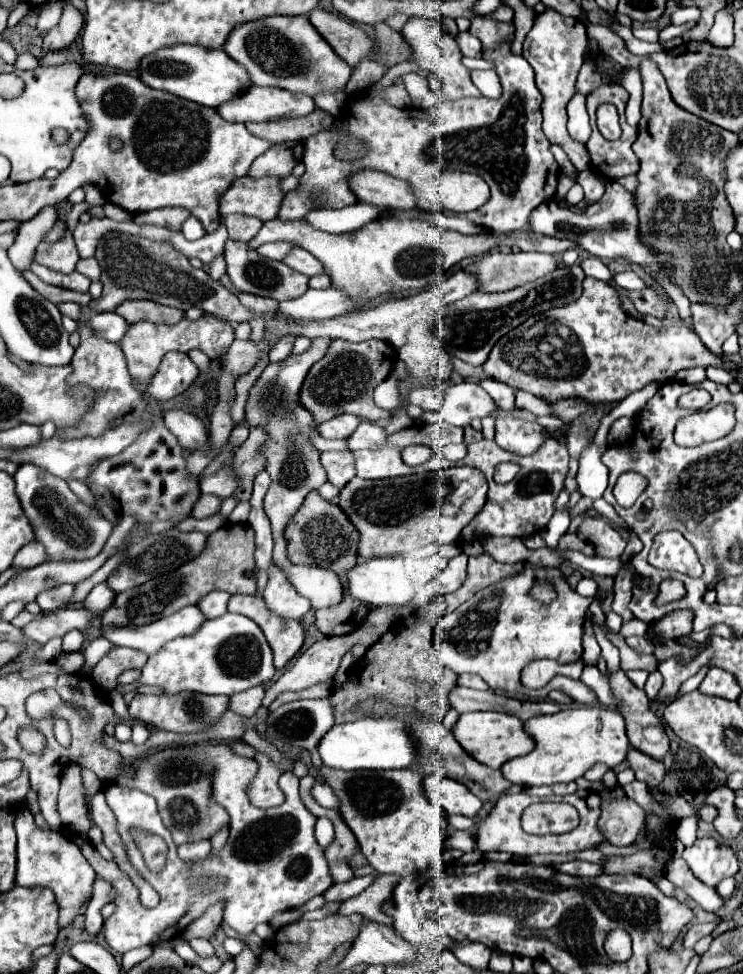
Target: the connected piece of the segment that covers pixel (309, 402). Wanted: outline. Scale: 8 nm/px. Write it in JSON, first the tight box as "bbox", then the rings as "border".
{"bbox":[301,340,395,422],"border":[[[333,340],[329,344],[327,354],[309,370],[303,388],[301,388],[301,404],[313,414],[315,422],[327,422],[339,414],[355,414],[365,420],[385,420],[391,414],[373,402],[373,390],[381,384],[395,364],[395,348],[381,340],[367,342],[347,342]]]}

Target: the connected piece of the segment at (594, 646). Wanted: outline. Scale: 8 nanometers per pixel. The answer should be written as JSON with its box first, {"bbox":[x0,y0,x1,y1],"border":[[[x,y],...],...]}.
{"bbox":[581,620,601,666],"border":[[[587,620],[585,622],[585,636],[583,636],[583,654],[581,654],[581,660],[583,660],[585,666],[595,666],[599,662],[599,656],[601,656],[601,648],[599,648],[599,644],[595,640],[591,622]]]}

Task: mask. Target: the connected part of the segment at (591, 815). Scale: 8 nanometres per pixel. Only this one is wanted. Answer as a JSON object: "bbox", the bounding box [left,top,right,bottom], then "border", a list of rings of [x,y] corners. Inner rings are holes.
{"bbox":[477,792,607,856],"border":[[[575,792],[571,796],[559,796],[561,802],[573,804],[579,810],[581,816],[581,824],[567,832],[567,834],[546,834],[535,835],[527,834],[521,830],[521,812],[529,806],[539,802],[537,796],[527,796],[527,794],[511,794],[511,796],[501,796],[501,800],[497,802],[497,806],[493,808],[493,812],[479,822],[477,828],[477,850],[481,852],[509,852],[515,856],[531,856],[531,854],[573,854],[573,852],[581,852],[581,850],[595,850],[599,848],[603,842],[607,842],[607,838],[601,834],[601,830],[597,828],[597,820],[601,814],[601,798],[597,792],[593,794],[585,794],[585,792]]]}

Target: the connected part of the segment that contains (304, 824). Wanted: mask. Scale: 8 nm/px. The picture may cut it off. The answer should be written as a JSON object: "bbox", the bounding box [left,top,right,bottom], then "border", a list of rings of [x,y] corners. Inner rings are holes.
{"bbox":[83,744,333,954],"border":[[[193,744],[191,748],[205,752],[211,762],[213,762],[213,796],[215,800],[229,812],[231,816],[231,832],[227,846],[219,854],[210,854],[202,863],[189,864],[179,860],[175,852],[175,844],[171,840],[169,830],[163,826],[157,802],[143,794],[137,788],[125,788],[121,784],[109,784],[105,788],[107,804],[117,816],[119,822],[119,834],[123,842],[127,844],[129,858],[133,866],[153,884],[153,888],[159,892],[161,900],[155,908],[145,908],[139,904],[137,898],[137,888],[131,882],[123,882],[123,872],[118,868],[116,863],[104,859],[94,846],[91,846],[87,840],[83,844],[83,856],[89,860],[92,868],[109,880],[117,892],[115,896],[116,909],[111,918],[105,920],[105,940],[107,944],[119,952],[125,954],[131,948],[139,946],[149,946],[159,940],[159,936],[173,936],[179,934],[187,924],[191,924],[195,918],[199,918],[209,904],[215,900],[225,900],[225,922],[237,930],[243,942],[247,934],[255,930],[257,924],[269,922],[271,916],[279,910],[287,908],[299,908],[307,900],[311,900],[317,894],[325,894],[325,890],[333,884],[329,864],[325,858],[323,848],[315,840],[315,822],[317,818],[305,808],[299,796],[299,778],[291,772],[281,774],[281,790],[285,792],[285,804],[279,808],[271,810],[261,810],[255,808],[247,794],[245,786],[247,782],[255,776],[257,772],[257,762],[249,758],[241,758],[233,754],[225,744]],[[261,820],[261,822],[259,822]],[[131,828],[145,830],[151,834],[161,836],[167,846],[167,862],[159,872],[151,872],[143,858],[141,852],[137,850],[137,844],[133,842],[133,836],[129,834]],[[195,880],[201,882],[199,888],[191,886]]]}

